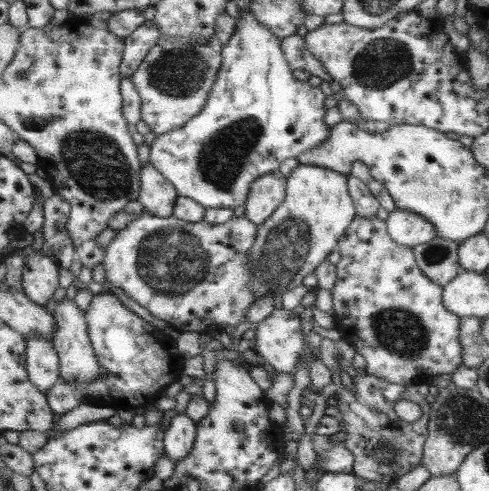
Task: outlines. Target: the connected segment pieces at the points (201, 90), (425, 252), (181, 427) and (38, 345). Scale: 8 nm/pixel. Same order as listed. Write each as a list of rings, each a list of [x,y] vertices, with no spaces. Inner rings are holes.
[[[163,34],[162,39],[155,46],[138,68],[138,72],[133,76],[133,81],[143,98],[143,121],[147,122],[157,135],[168,135],[182,128],[188,121],[195,118],[204,108],[204,103],[208,100],[208,95],[212,85],[216,82],[220,67],[223,64],[223,45],[216,36],[208,38],[206,44],[196,44],[192,46],[188,38],[172,38]]]
[[[434,237],[426,244],[413,247],[412,252],[424,276],[443,287],[459,273],[458,245],[452,240]]]
[[[186,414],[177,415],[173,418],[167,430],[165,449],[174,464],[181,463],[188,456],[188,452],[192,450],[196,428],[196,423],[190,421]]]
[[[41,335],[29,337],[27,360],[31,382],[48,396],[48,392],[62,382],[60,358],[53,342],[50,343]]]

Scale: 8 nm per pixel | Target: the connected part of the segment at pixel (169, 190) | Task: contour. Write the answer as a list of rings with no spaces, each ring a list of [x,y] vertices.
[[[151,161],[143,166],[143,191],[140,200],[146,205],[147,212],[154,216],[170,218],[175,215],[179,189]]]

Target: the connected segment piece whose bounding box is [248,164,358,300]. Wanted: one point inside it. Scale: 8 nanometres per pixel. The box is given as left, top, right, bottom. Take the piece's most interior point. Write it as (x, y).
(300, 234)

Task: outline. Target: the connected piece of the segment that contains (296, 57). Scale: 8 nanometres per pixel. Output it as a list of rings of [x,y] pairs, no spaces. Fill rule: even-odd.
[[[296,33],[281,39],[283,54],[292,70],[304,70],[312,76],[319,76],[323,81],[331,83],[333,78],[326,72],[319,60],[308,48],[304,38]]]

